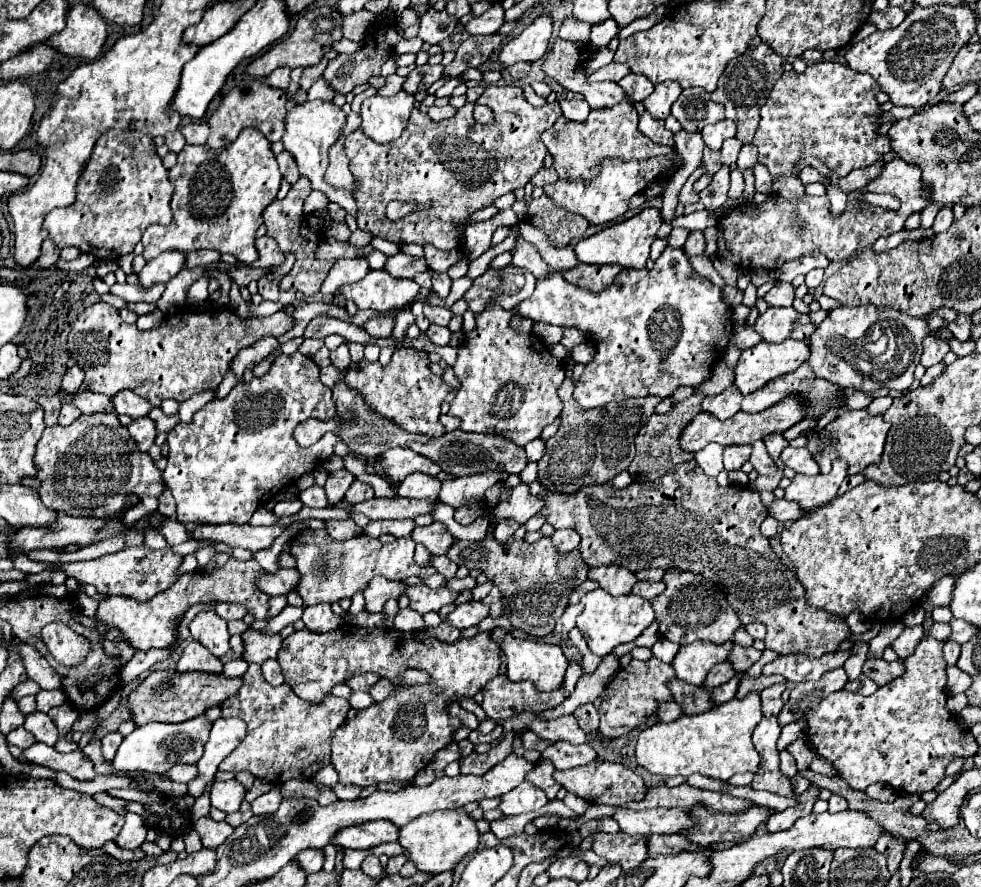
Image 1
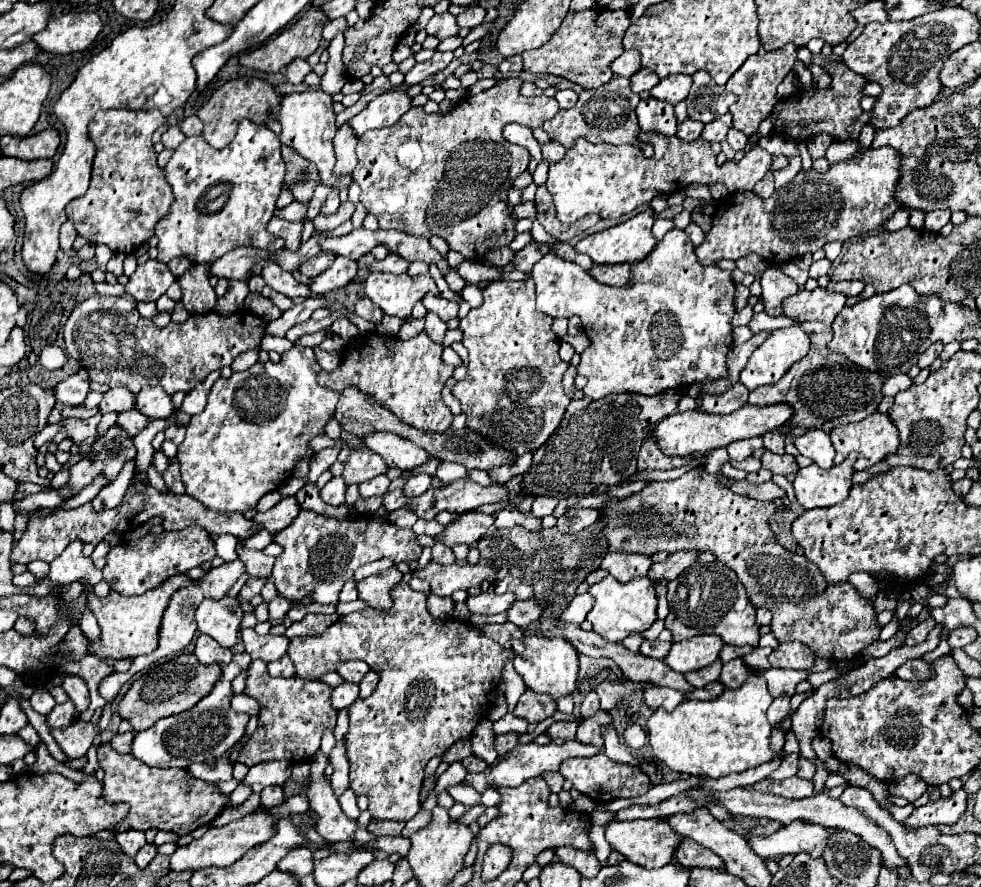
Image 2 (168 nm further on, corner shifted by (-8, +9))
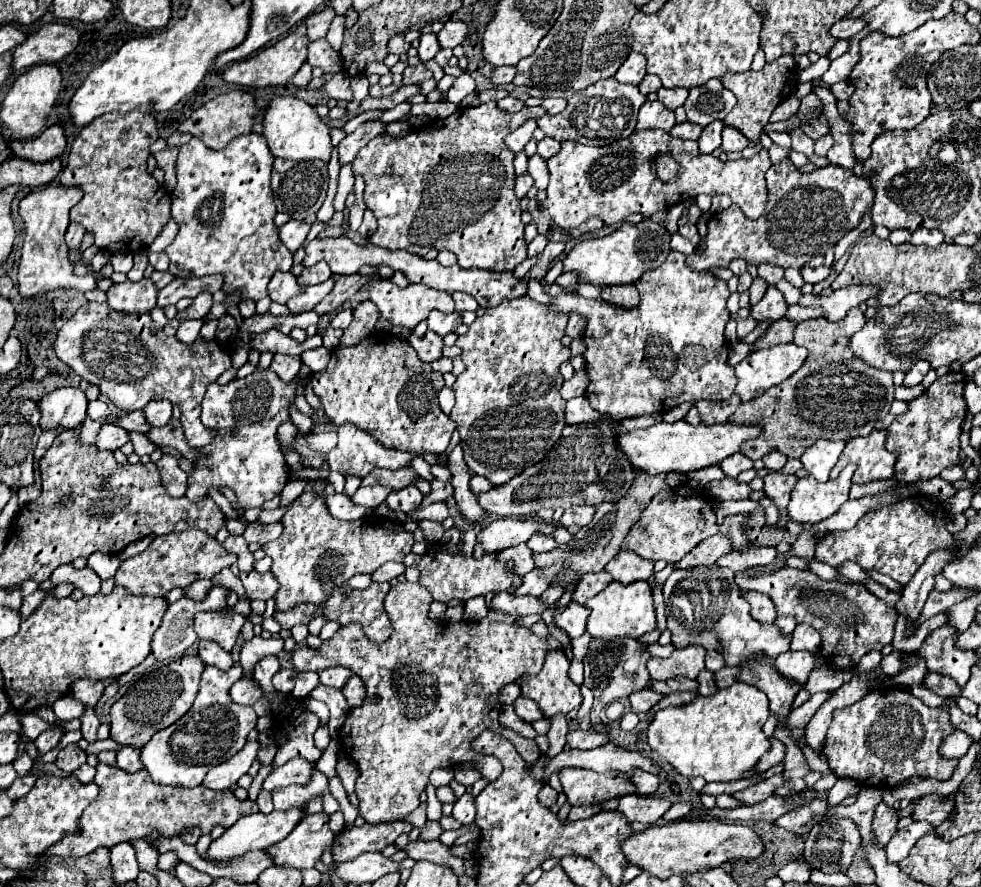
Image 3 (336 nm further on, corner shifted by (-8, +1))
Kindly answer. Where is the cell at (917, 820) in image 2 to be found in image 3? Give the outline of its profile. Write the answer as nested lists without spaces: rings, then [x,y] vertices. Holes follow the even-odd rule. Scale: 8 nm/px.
[[[914,821],[912,825],[908,825],[906,829],[898,831],[890,843],[884,847],[886,851],[886,857],[888,857],[888,863],[900,863],[902,859],[908,857],[914,841],[920,839],[920,835],[924,833],[936,833],[936,829],[928,823],[920,823],[920,821]]]

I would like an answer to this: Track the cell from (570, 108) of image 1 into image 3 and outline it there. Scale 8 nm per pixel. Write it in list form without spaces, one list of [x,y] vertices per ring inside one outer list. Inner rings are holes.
[[[544,99],[542,101],[542,109],[546,109],[550,115],[564,111],[564,105],[566,105],[566,99]]]

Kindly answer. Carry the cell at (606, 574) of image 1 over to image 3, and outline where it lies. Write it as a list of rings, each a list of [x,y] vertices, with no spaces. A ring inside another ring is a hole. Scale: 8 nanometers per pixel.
[[[620,551],[606,567],[604,567],[616,581],[628,585],[634,581],[644,581],[654,573],[654,563],[638,557],[632,551]]]

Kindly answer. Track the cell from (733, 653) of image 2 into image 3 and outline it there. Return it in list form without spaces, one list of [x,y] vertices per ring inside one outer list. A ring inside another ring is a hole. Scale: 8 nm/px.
[[[706,651],[706,669],[708,671],[718,671],[724,667],[724,661],[722,661],[722,653],[718,651]]]

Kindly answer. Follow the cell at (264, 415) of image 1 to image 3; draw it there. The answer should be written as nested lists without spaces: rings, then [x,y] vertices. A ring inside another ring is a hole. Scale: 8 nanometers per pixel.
[[[256,369],[244,379],[232,379],[226,385],[212,383],[202,399],[200,421],[216,429],[216,439],[208,449],[200,449],[208,457],[194,463],[196,471],[190,475],[188,499],[200,501],[206,497],[210,487],[230,487],[242,509],[260,507],[264,501],[280,495],[288,481],[288,467],[282,459],[276,429],[282,421],[290,421],[288,407],[294,403],[296,379],[292,383],[280,381],[270,369]]]

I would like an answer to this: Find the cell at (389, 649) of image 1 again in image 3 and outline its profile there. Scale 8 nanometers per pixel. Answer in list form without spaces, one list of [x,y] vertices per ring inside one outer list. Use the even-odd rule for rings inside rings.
[[[398,583],[388,591],[384,600],[386,613],[392,623],[392,635],[388,637],[388,641],[372,643],[364,637],[360,625],[346,625],[338,629],[330,641],[324,641],[318,651],[310,647],[300,647],[292,653],[292,663],[296,671],[318,673],[320,669],[340,665],[348,667],[364,681],[366,699],[360,707],[350,709],[340,729],[340,743],[346,755],[354,759],[360,767],[360,777],[356,779],[356,795],[360,801],[358,811],[372,825],[400,821],[404,815],[414,811],[420,805],[420,793],[428,783],[428,775],[436,767],[452,767],[470,761],[482,773],[484,779],[496,781],[500,775],[500,761],[496,757],[486,757],[470,749],[472,737],[476,737],[476,733],[482,733],[484,729],[502,733],[528,763],[536,763],[536,759],[540,757],[534,739],[530,741],[510,729],[504,729],[498,723],[498,693],[502,685],[516,681],[524,673],[540,673],[544,657],[548,653],[546,639],[536,637],[530,629],[518,627],[516,617],[492,609],[484,619],[470,623],[432,621],[428,617],[430,603],[432,597],[420,583]]]

